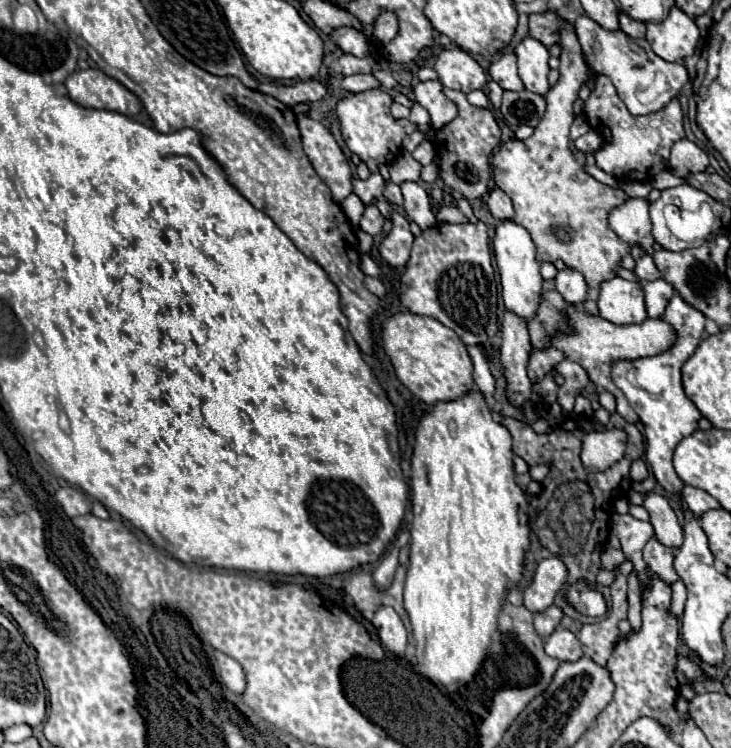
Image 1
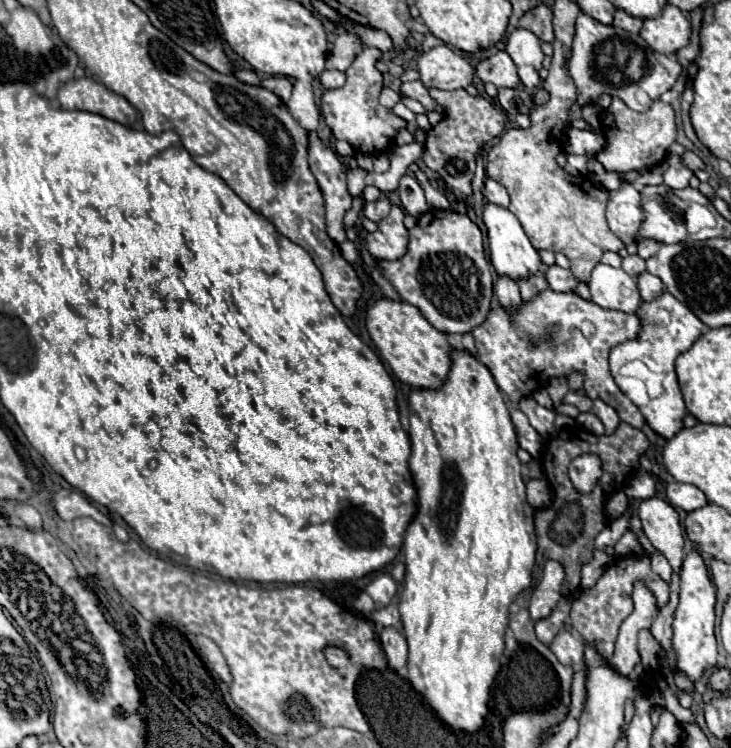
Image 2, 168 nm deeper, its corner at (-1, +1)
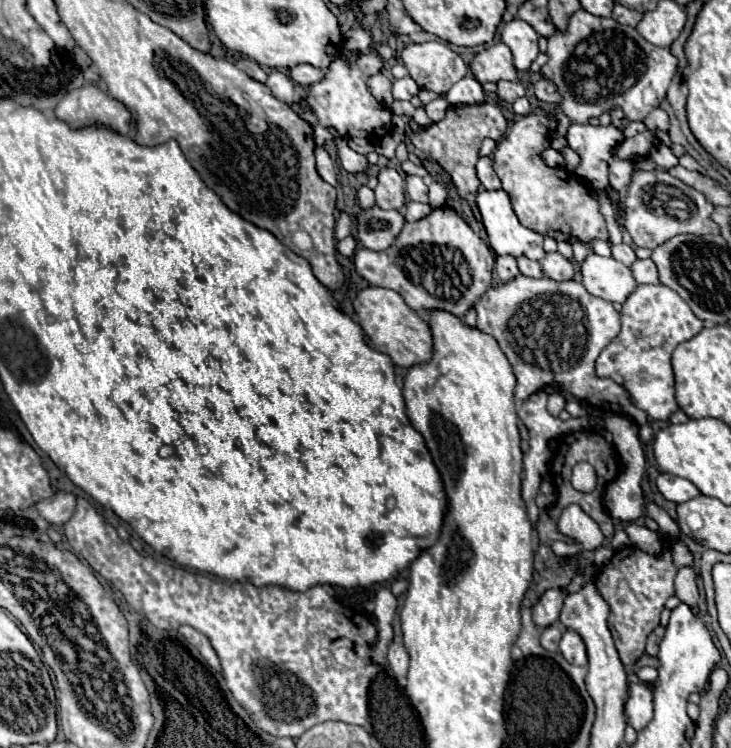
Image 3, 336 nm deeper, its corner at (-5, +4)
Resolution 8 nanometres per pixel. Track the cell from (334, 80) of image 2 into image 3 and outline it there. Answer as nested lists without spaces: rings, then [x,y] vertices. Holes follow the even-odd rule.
[[[298,65],[298,67],[288,69],[288,77],[300,85],[312,85],[324,77],[324,71],[312,65]]]

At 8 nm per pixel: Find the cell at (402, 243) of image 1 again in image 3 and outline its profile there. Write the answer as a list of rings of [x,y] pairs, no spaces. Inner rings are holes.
[[[378,205],[360,209],[356,213],[358,241],[372,251],[388,249],[404,225],[404,217],[398,211],[384,211]]]

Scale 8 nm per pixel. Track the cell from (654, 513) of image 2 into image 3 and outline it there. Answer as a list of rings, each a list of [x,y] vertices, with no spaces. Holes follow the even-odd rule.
[[[684,567],[678,571],[678,575],[676,575],[676,597],[682,603],[686,603],[694,611],[694,615],[698,615],[698,589],[696,589],[692,567]]]

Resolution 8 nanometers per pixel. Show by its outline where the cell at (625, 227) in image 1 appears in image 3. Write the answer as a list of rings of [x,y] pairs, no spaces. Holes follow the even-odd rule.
[[[612,155],[610,163],[608,163],[608,175],[610,175],[610,187],[620,191],[620,207],[624,207],[624,195],[626,195],[626,187],[630,183],[630,179],[632,179],[632,171],[634,171],[632,161],[618,159],[618,155]]]

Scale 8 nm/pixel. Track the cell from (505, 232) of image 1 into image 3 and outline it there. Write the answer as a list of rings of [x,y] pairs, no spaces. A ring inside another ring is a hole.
[[[478,189],[478,193],[476,193],[476,205],[480,209],[484,229],[488,233],[488,245],[494,249],[496,255],[514,255],[514,257],[526,255],[528,259],[534,259],[534,261],[540,261],[546,255],[544,249],[542,249],[542,235],[538,235],[538,231],[534,231],[534,229],[524,227],[518,221],[516,213],[512,209],[510,195],[504,189],[498,189],[498,191]]]

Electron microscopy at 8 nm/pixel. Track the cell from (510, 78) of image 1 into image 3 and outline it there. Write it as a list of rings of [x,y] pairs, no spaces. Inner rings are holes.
[[[496,43],[484,51],[480,51],[472,61],[470,61],[470,71],[472,75],[480,81],[518,81],[518,71],[512,63],[512,53],[504,43]]]

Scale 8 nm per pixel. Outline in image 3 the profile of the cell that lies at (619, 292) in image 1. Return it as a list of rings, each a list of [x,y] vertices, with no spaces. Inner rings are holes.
[[[596,253],[588,255],[580,263],[580,279],[588,293],[614,305],[624,303],[638,285],[632,271],[624,263],[618,263],[612,257],[600,257]]]

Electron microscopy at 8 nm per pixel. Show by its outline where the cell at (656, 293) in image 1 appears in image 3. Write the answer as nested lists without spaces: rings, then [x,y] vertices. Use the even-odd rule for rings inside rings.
[[[636,259],[630,267],[634,279],[638,283],[646,283],[646,285],[656,285],[660,283],[658,281],[658,271],[656,271],[656,265],[652,259]]]

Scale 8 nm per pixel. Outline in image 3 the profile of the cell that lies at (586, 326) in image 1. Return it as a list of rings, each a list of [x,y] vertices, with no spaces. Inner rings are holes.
[[[516,275],[512,281],[490,287],[490,291],[478,299],[476,311],[476,327],[490,333],[498,341],[514,369],[518,379],[514,397],[518,401],[524,401],[542,387],[556,383],[576,399],[590,403],[590,407],[626,415],[638,425],[648,421],[646,413],[630,403],[624,387],[612,379],[600,379],[594,373],[596,357],[618,335],[620,315],[612,303],[590,295],[582,283],[574,279],[552,281],[548,277],[532,279],[526,275]]]

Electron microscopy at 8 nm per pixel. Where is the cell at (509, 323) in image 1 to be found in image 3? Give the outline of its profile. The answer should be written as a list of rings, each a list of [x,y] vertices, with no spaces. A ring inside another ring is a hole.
[[[512,255],[496,257],[496,273],[502,281],[510,281],[512,277],[516,277],[520,273],[516,267],[516,257],[512,257]]]

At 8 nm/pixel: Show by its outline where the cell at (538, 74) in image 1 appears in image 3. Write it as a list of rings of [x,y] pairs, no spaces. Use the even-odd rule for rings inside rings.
[[[512,19],[504,23],[502,41],[510,47],[514,57],[514,67],[518,71],[528,71],[530,63],[538,57],[538,33],[522,19]]]

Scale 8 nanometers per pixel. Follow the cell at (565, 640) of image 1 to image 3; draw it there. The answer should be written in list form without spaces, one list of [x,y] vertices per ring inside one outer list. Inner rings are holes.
[[[568,629],[564,635],[562,635],[562,641],[560,641],[560,653],[564,655],[564,659],[572,665],[582,665],[586,667],[588,665],[588,657],[586,657],[586,645],[582,641],[582,637]]]

